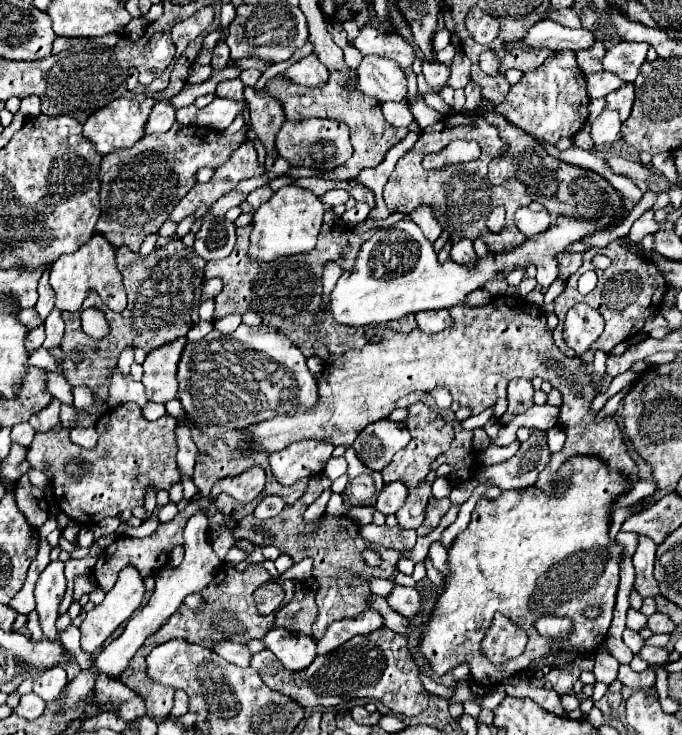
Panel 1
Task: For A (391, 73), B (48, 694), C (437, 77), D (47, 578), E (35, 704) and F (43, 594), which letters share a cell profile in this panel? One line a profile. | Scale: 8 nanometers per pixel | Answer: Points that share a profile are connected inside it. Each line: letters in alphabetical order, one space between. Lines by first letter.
A
B
C
D F
E

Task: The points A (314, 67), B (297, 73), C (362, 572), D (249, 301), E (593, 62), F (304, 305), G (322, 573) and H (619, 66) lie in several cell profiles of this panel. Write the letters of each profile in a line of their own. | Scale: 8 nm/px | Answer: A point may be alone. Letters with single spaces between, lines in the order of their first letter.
A B
C G
D F
E
H

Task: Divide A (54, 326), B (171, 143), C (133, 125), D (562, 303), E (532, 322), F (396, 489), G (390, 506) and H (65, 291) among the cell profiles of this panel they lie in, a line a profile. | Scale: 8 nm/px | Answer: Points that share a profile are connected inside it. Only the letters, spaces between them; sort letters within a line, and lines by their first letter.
A
B
C
D
E
F G
H

